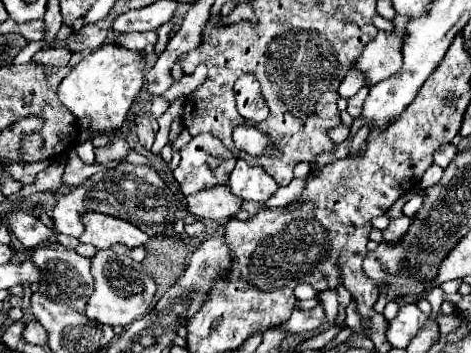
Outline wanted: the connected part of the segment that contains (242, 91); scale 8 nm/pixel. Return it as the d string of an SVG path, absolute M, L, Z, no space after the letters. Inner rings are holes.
M245 73L235 81L235 98L237 109L245 119L259 123L269 117L269 105L261 95L259 81L253 73Z

